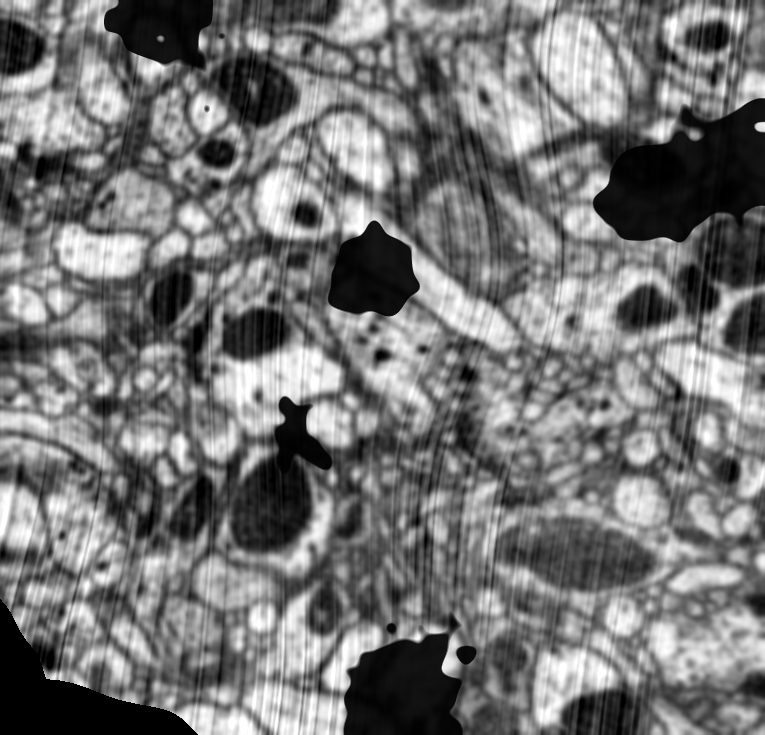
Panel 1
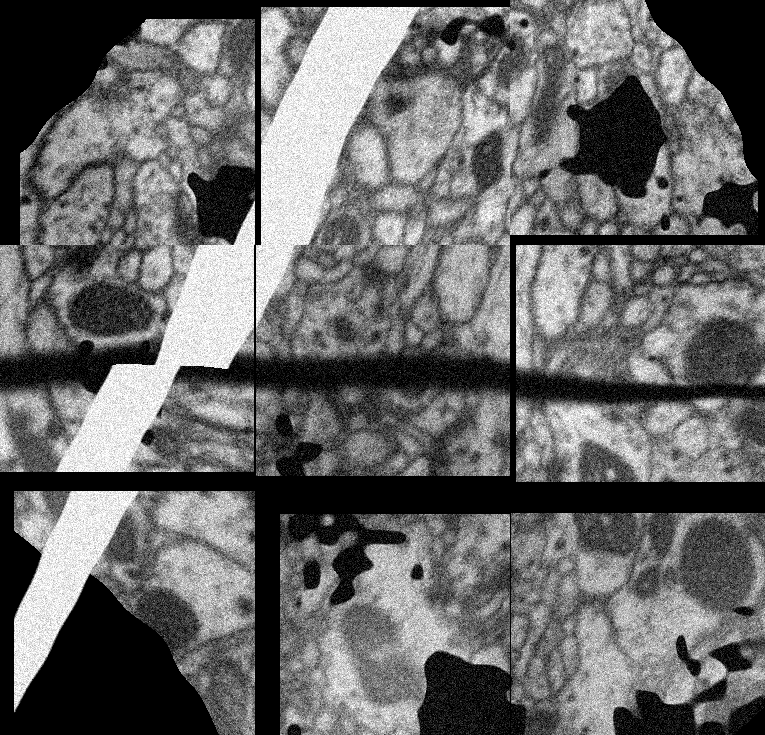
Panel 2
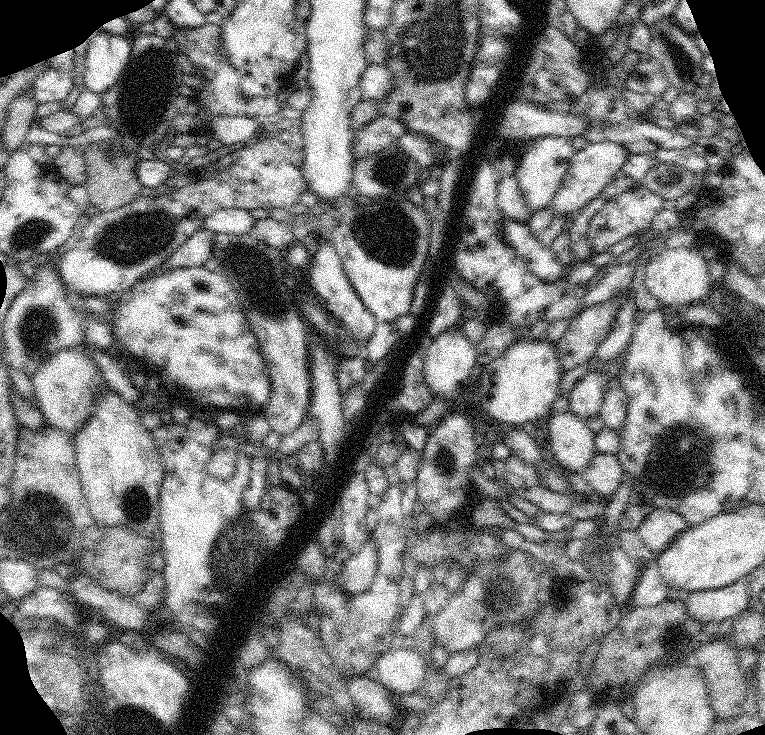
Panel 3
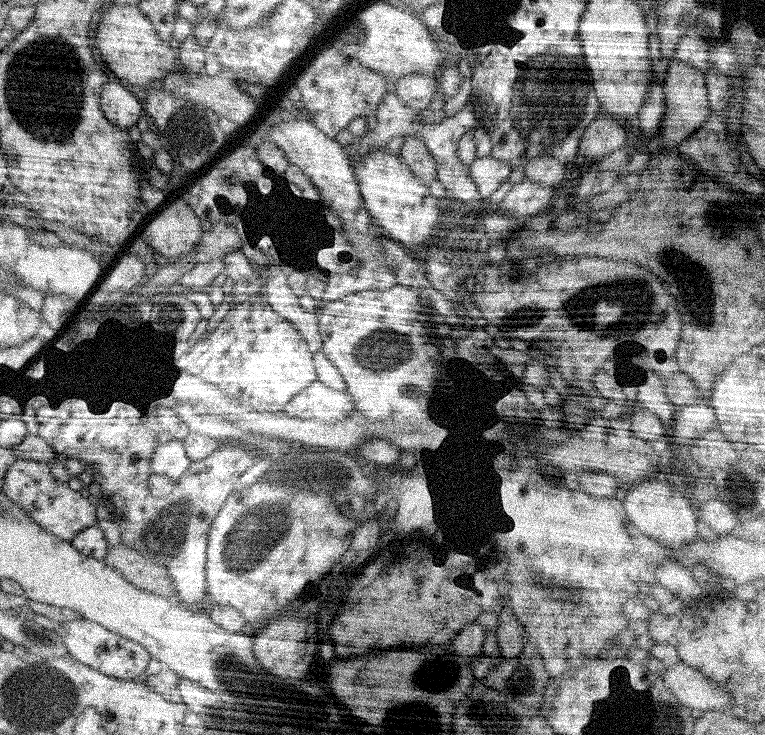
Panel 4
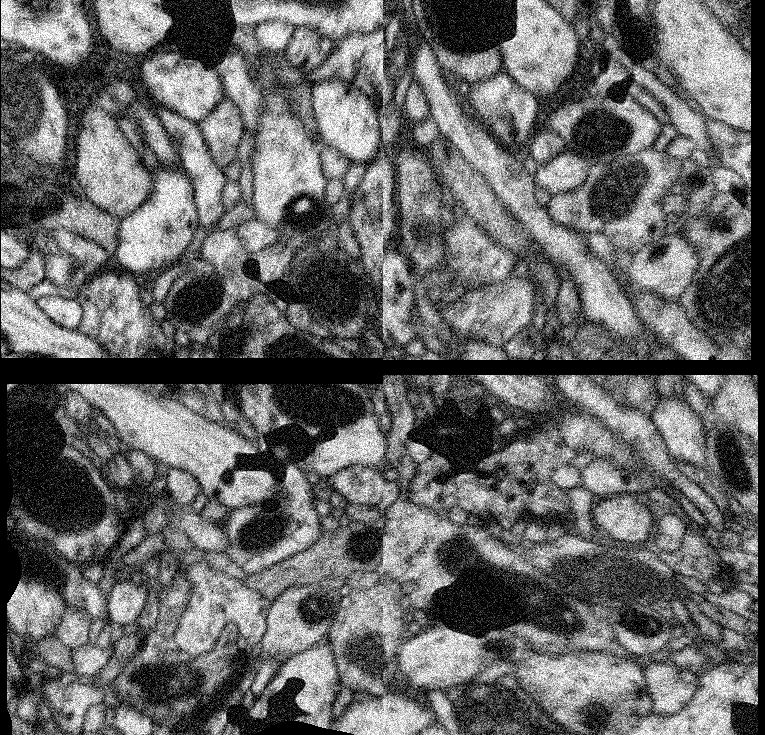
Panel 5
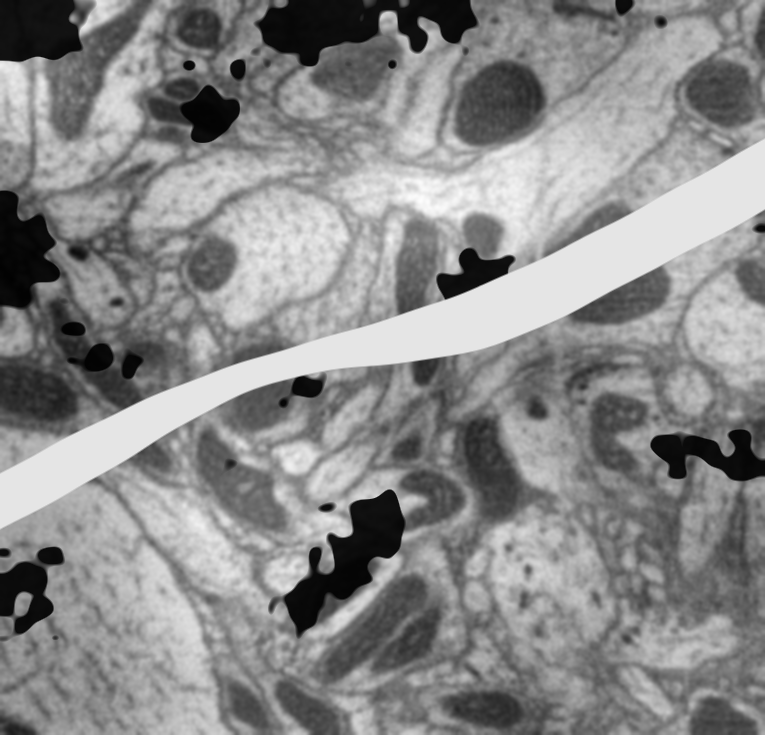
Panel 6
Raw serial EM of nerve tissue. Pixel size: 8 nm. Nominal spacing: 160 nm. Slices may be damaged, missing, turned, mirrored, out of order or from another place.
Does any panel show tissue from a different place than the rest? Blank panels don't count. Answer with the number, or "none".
6

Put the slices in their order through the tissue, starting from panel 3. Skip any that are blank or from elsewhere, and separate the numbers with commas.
3, 4, 2, 1, 5

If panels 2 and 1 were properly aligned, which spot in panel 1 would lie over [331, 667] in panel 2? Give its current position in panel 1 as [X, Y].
[505, 609]

